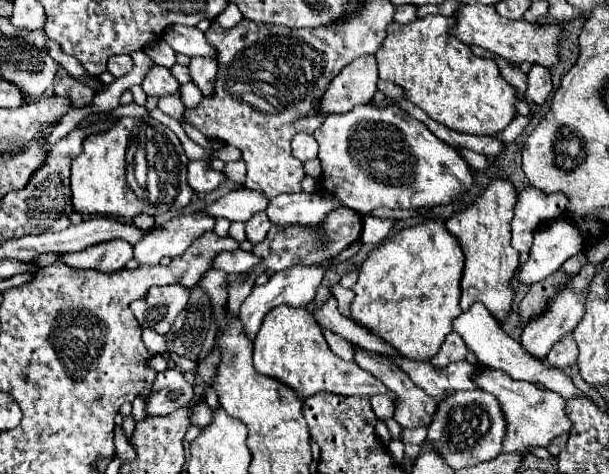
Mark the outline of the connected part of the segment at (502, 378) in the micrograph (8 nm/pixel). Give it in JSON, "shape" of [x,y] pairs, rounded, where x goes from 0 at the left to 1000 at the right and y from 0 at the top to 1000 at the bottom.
{"shape":[[[795,778],[791,787],[785,787],[782,808],[788,821],[808,829],[824,854],[824,867],[834,888],[834,909],[824,935],[828,956],[867,956],[870,939],[900,943],[910,922],[936,914],[936,884],[926,871],[926,838],[916,838],[916,829],[903,829],[900,821],[887,821],[883,812],[867,804],[847,804],[837,791],[814,778]]]}

